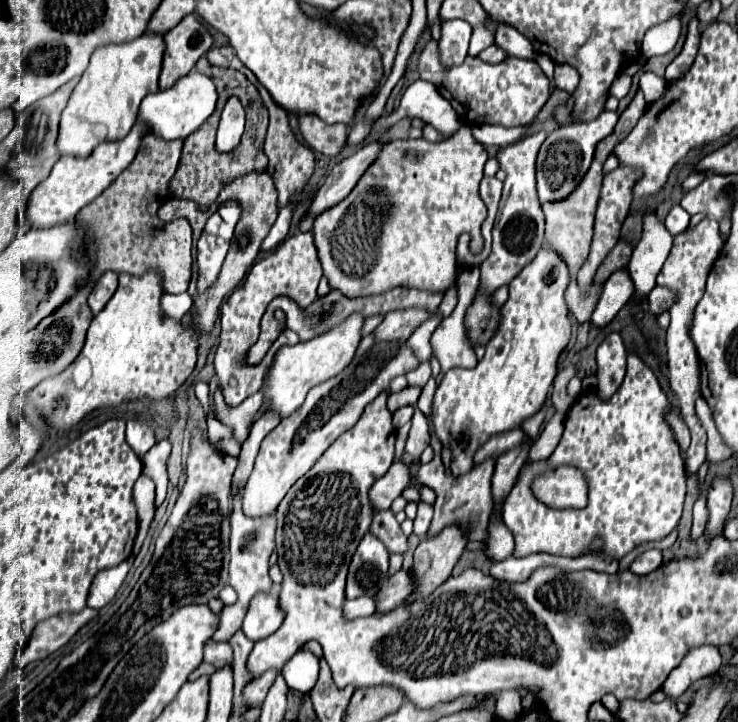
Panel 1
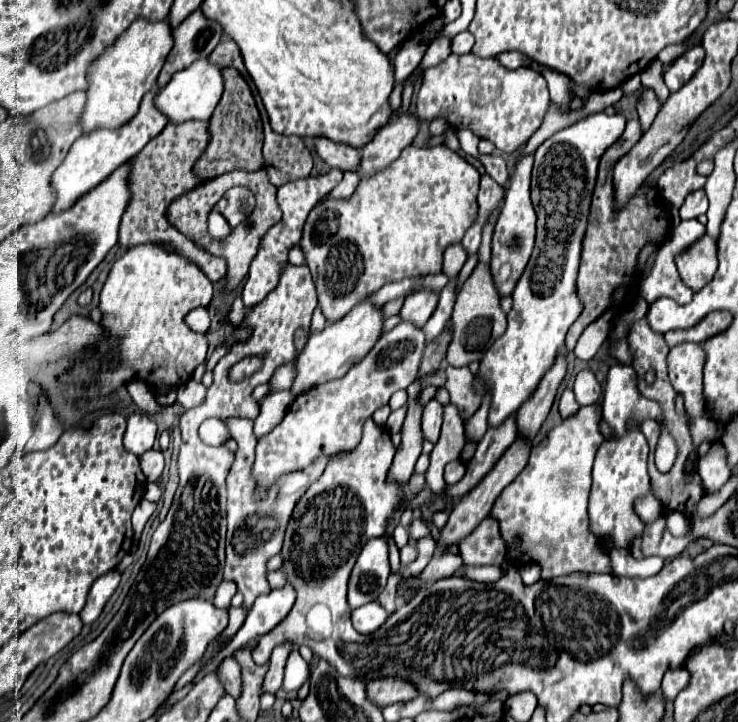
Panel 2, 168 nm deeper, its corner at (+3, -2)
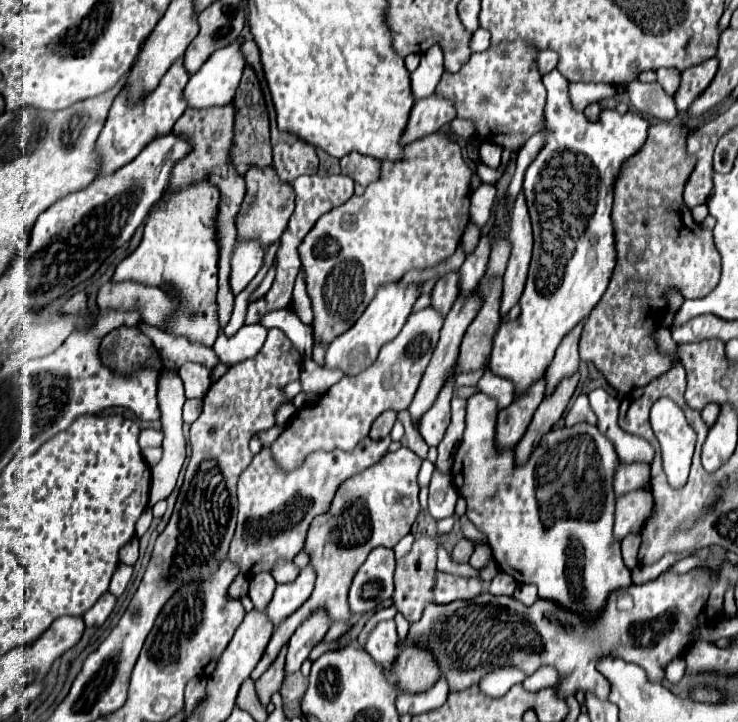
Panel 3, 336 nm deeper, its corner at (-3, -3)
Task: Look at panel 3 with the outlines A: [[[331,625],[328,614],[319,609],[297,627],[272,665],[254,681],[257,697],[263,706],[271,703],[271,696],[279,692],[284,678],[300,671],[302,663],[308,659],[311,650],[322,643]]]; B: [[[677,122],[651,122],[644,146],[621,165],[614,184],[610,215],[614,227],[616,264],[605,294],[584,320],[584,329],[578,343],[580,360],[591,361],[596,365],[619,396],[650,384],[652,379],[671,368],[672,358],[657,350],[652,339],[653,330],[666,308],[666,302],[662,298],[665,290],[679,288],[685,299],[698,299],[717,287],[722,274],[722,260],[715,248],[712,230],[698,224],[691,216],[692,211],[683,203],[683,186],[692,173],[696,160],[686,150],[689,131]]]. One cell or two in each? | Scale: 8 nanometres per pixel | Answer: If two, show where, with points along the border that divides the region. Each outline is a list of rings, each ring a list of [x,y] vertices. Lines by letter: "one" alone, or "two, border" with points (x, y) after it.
A: two, border (287, 646), (285, 648), (283, 665), (283, 672), (287, 676)
B: one

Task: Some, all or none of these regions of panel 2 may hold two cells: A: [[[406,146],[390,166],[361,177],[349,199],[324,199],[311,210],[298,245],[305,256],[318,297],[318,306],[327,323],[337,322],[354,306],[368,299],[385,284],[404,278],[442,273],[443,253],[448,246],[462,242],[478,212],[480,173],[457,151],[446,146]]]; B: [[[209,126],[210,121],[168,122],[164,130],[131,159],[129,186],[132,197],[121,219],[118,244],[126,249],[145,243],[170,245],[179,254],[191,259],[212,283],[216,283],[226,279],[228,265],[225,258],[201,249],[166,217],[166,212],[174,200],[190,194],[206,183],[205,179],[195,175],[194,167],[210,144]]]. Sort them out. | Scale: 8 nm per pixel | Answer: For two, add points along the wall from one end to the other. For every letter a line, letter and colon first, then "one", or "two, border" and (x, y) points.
A: one
B: one

